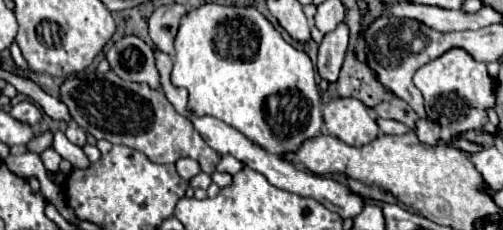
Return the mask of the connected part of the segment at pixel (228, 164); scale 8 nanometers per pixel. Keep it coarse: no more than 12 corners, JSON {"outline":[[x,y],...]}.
{"outline":[[224,156],[218,164],[220,172],[236,174],[244,168],[234,156]]}

